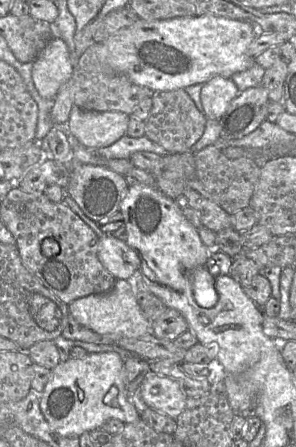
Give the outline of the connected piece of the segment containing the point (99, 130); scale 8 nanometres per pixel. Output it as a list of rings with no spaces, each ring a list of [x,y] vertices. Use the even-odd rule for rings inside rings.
[[[74,105],[67,123],[80,144],[89,150],[97,150],[126,135],[129,118],[122,112],[87,111]]]

